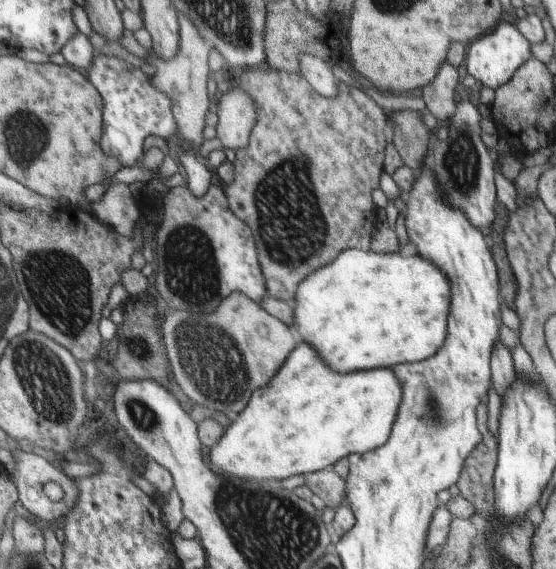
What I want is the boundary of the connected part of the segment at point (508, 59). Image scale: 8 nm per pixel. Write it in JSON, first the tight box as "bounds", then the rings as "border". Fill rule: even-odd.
{"bounds":[461,22,529,89],"border":[[[508,22],[499,23],[495,31],[486,32],[466,48],[461,73],[469,73],[482,86],[495,89],[507,83],[517,69],[529,59],[529,41]]]}

